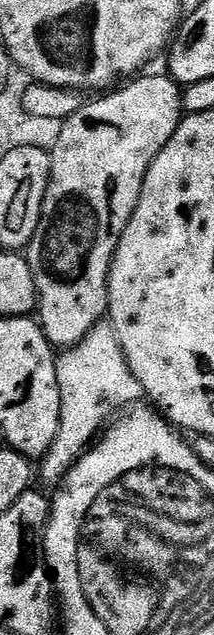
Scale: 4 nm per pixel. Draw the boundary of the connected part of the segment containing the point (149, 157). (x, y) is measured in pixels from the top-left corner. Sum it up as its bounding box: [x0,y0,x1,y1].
[27,75,183,351]

